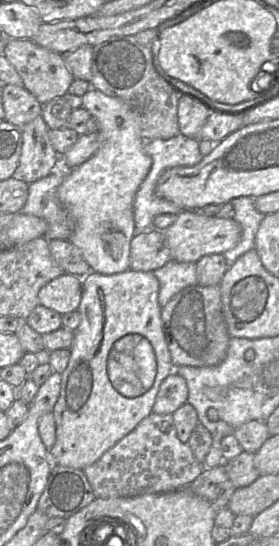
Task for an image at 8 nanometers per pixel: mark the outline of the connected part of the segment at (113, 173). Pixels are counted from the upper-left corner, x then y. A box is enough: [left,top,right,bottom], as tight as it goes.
[58,88,152,275]

